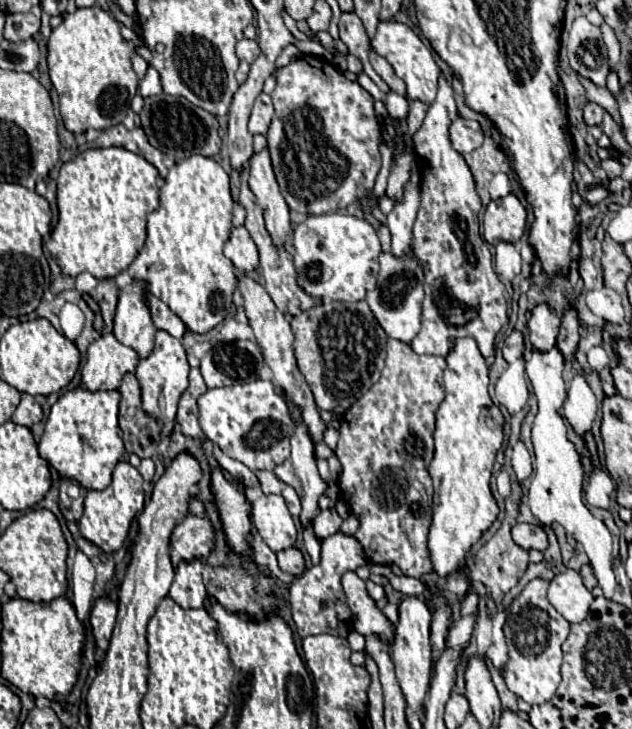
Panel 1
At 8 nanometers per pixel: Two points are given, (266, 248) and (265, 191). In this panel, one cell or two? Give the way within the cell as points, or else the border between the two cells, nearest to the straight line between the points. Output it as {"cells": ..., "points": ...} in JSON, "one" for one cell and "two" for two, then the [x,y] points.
{"cells":"two","points":[[248,166],[249,177],[247,182],[252,193],[255,195],[258,205],[263,209],[267,232],[270,233],[276,245],[288,245]]}

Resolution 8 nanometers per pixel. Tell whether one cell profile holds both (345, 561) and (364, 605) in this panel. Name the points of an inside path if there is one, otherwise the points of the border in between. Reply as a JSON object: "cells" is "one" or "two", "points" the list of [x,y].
{"cells":"two","points":[[353,630],[352,612],[350,606],[347,604],[346,594],[343,592],[342,577],[346,573],[349,573],[350,571],[356,572]]}

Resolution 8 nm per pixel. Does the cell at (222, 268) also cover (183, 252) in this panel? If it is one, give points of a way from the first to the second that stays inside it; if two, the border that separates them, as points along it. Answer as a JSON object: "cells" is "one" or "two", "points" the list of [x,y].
{"cells":"one","points":[[191,256]]}

